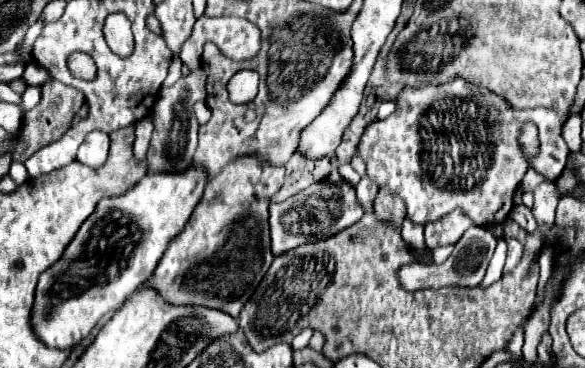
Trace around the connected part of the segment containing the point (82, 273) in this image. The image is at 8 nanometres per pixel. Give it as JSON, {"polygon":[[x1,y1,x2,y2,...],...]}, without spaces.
{"polygon":[[192,164,188,172,168,176,144,176,126,194,116,198,102,198,96,210,84,220,76,236,70,240,60,260,52,264,48,270,44,270,38,278,34,306,30,312,30,326,36,338,48,348,70,350,96,328,102,316,120,310,126,298,132,292,136,292,140,284,152,274,160,256,164,254,168,240,184,228,206,188,206,182,208,178,204,168]]}

